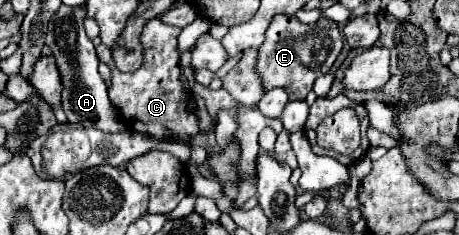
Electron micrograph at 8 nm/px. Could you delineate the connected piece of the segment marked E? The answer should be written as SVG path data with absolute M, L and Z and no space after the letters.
M277 16L265 34L263 46L259 48L257 72L263 78L265 90L283 86L289 94L289 100L305 100L315 78L329 72L341 48L341 32L335 22L319 18L315 24L301 24L297 18Z

